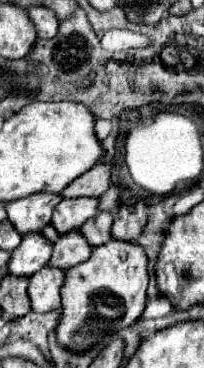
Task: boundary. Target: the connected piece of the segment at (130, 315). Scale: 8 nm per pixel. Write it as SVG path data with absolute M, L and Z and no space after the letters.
M114 238L108 244L92 248L90 260L66 270L66 282L60 292L62 318L56 328L58 342L74 352L84 352L104 334L128 328L144 312L148 282L148 256L140 244Z

